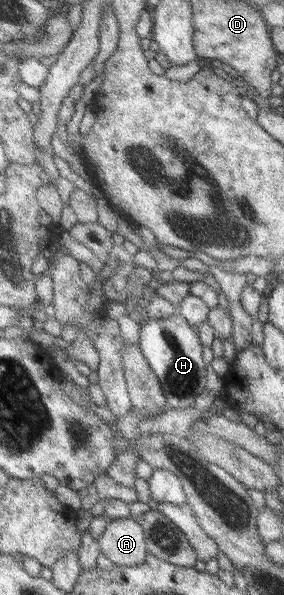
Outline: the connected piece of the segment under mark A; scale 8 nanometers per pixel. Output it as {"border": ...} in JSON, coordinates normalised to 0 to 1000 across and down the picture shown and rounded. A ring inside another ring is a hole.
{"border":[[[458,869],[380,876],[345,908],[370,934],[405,950],[500,950],[525,934],[518,897],[493,877]]]}

